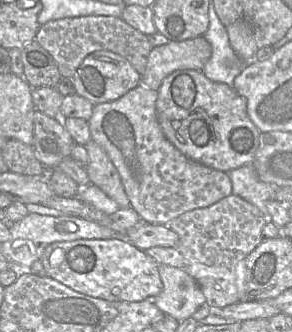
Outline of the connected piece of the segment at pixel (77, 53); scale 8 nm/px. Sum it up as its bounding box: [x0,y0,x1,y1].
[35,16,152,78]

